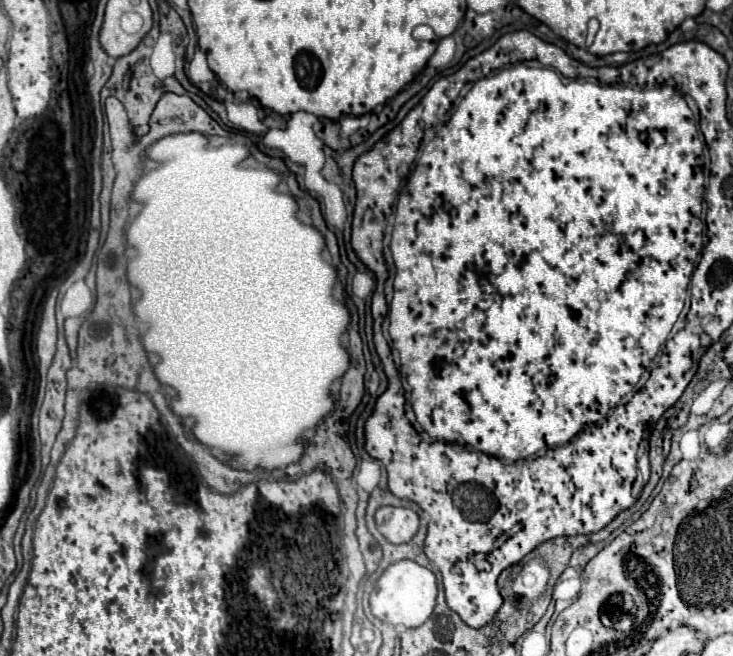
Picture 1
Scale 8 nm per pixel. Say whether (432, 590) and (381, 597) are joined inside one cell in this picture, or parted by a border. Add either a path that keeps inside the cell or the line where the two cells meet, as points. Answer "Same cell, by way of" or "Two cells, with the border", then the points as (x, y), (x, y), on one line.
Same cell, by way of (406, 598)

